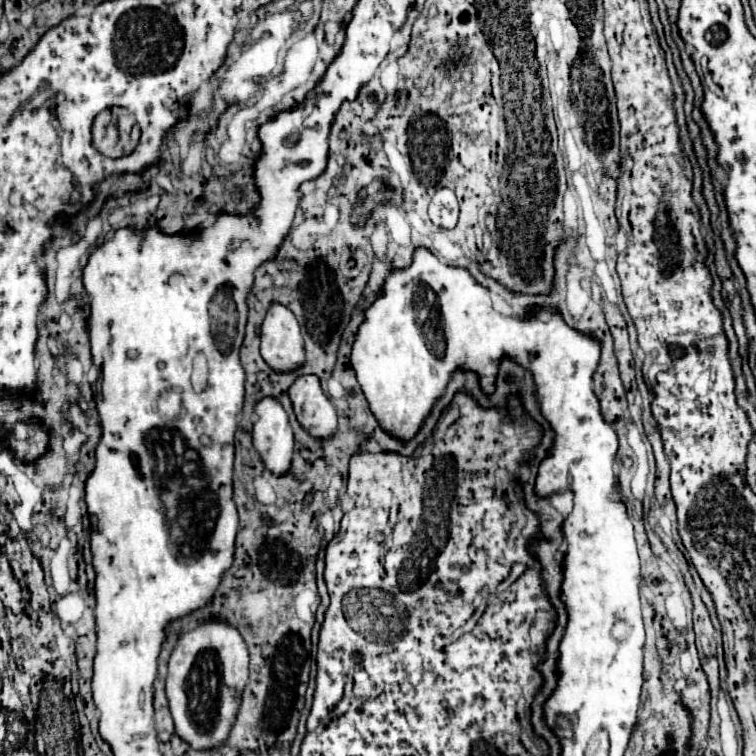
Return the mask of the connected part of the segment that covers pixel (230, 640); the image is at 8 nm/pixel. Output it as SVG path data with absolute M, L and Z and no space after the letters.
M213 620L179 638L167 674L167 700L177 736L193 750L211 750L227 742L243 688L249 680L249 654L237 628Z

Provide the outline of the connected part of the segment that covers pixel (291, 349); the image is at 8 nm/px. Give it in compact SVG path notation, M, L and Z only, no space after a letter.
M281 304L269 308L261 326L261 358L275 372L293 372L305 364L297 318Z

